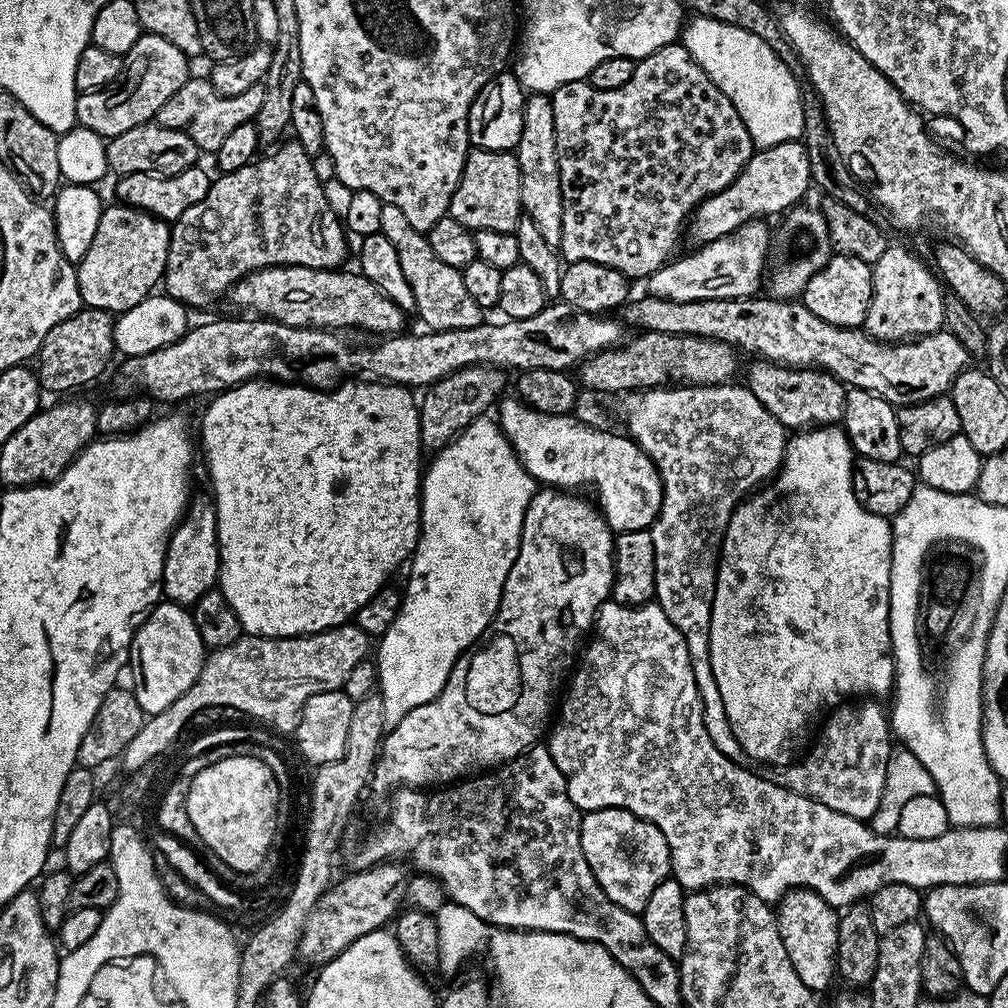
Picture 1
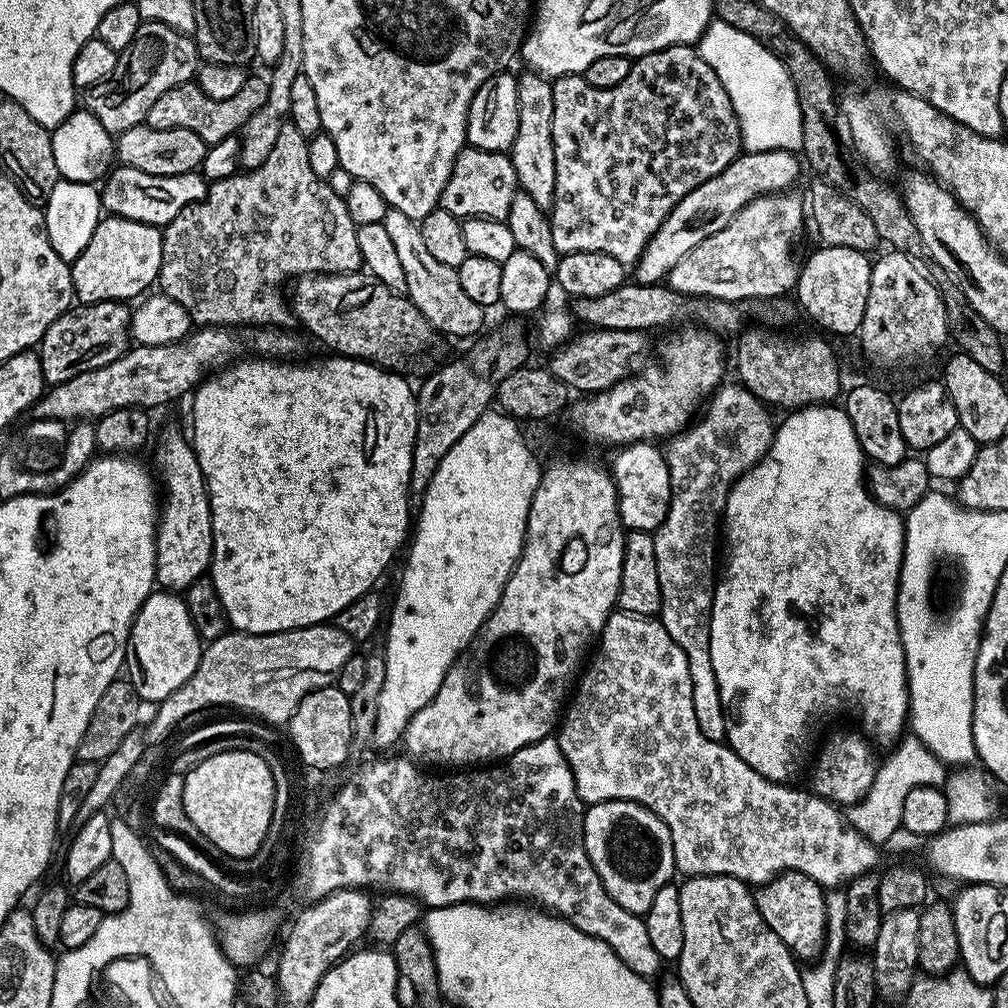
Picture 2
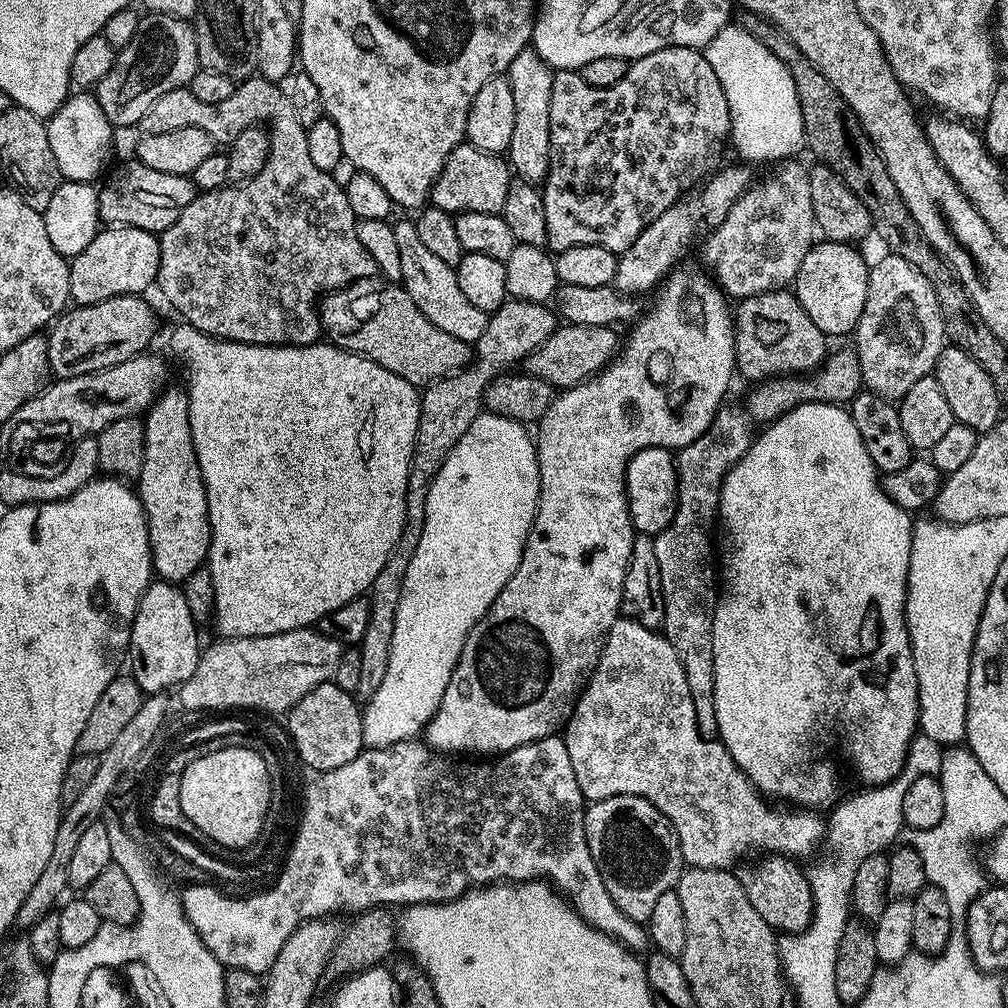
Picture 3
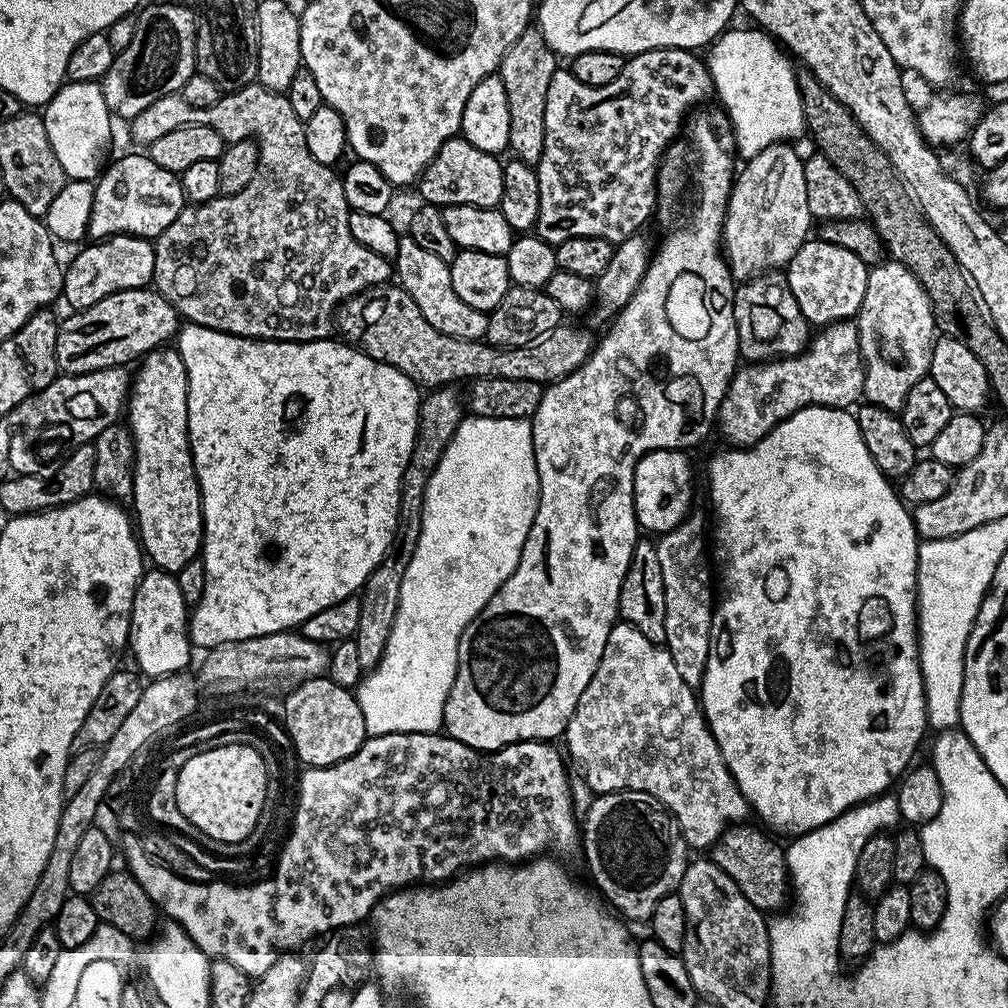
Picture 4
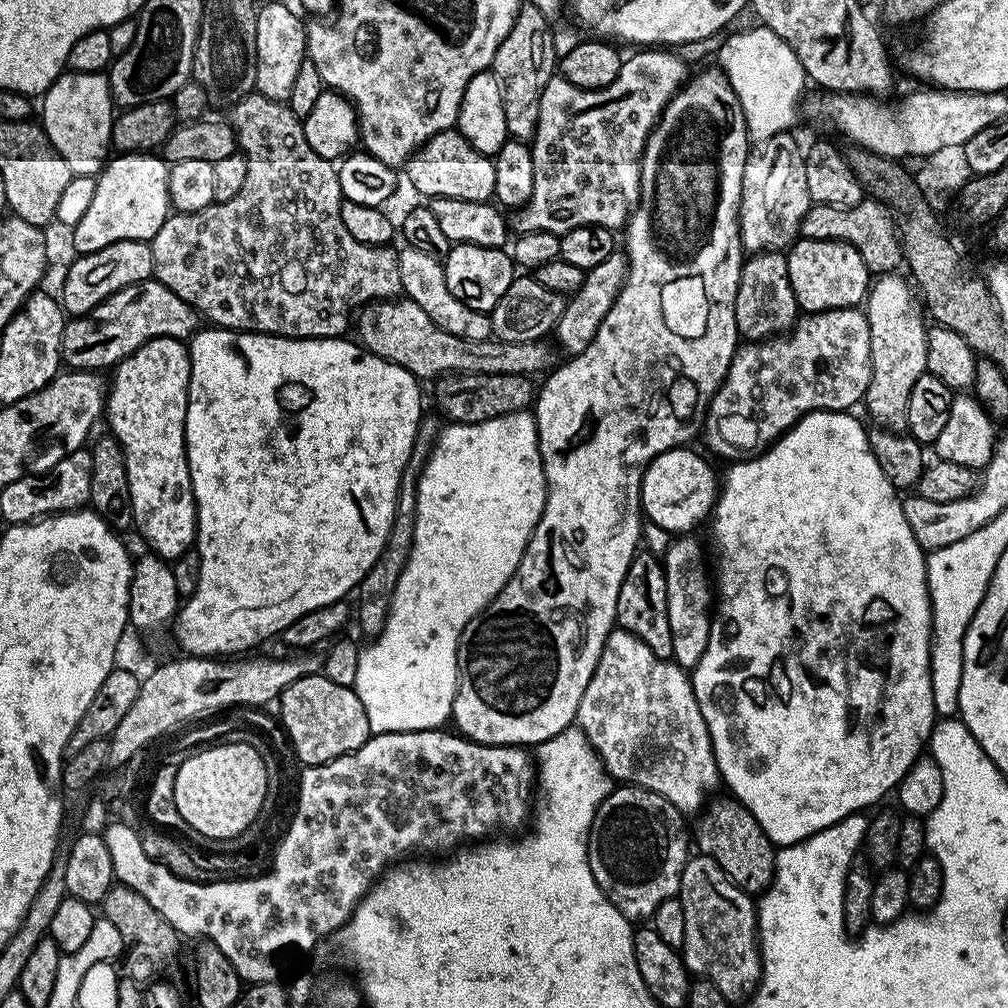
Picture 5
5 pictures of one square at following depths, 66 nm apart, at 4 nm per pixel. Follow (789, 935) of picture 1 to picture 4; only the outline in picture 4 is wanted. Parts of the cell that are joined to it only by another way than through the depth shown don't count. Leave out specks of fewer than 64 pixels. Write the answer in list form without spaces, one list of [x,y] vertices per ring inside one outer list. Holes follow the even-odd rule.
[[[741,822],[727,828],[723,836],[712,845],[710,859],[732,879],[734,886],[738,886],[742,894],[746,894],[746,898],[753,906],[765,914],[772,914],[783,909],[784,899],[789,899],[790,896],[790,877],[784,857],[785,849],[779,848],[763,827],[751,828],[750,825],[751,823]]]

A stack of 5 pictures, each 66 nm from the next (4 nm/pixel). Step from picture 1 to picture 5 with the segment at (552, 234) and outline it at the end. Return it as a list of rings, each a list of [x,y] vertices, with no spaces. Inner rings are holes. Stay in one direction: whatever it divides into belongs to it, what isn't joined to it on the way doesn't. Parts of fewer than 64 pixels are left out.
[[[531,2],[520,9],[518,18],[510,34],[498,46],[490,69],[498,78],[504,109],[506,110],[506,130],[513,140],[531,141],[538,126],[538,110],[542,90],[551,82],[558,68],[558,40],[552,37],[549,17],[542,14]]]

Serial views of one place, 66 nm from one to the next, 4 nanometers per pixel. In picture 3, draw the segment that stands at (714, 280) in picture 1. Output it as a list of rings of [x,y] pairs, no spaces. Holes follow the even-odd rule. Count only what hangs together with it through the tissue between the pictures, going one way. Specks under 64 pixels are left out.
[[[784,162],[769,174],[765,180],[757,179],[752,187],[746,189],[745,192],[734,202],[734,206],[730,210],[730,214],[726,214],[726,218],[716,228],[711,229],[708,241],[704,244],[704,260],[708,263],[707,271],[711,273],[717,284],[724,289],[725,293],[732,298],[743,298],[746,296],[756,296],[760,292],[771,292],[773,290],[783,289],[785,286],[791,285],[795,281],[798,270],[802,266],[802,258],[806,258],[806,254],[810,251],[814,243],[814,210],[810,202],[810,182],[805,165],[792,164],[796,162]]]

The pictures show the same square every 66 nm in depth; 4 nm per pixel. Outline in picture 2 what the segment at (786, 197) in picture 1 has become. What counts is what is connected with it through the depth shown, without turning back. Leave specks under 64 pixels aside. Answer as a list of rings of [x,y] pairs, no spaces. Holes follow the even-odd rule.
[[[786,150],[744,152],[737,156],[734,162],[730,162],[730,166],[726,166],[726,170],[722,170],[722,174],[718,174],[714,178],[702,182],[702,186],[690,190],[690,194],[686,194],[686,198],[682,198],[682,202],[678,202],[678,206],[674,206],[674,210],[670,210],[670,214],[664,219],[662,226],[658,226],[658,230],[645,246],[644,253],[634,265],[635,283],[661,283],[667,277],[668,272],[674,270],[674,266],[678,266],[678,262],[682,262],[682,258],[686,258],[686,254],[690,254],[690,250],[694,250],[694,246],[698,246],[698,242],[718,234],[718,230],[722,230],[722,226],[726,226],[730,222],[730,218],[734,218],[734,214],[738,214],[738,210],[742,210],[760,196],[766,196],[773,192],[789,191],[793,187],[792,183],[800,176],[800,164],[802,168],[801,157],[797,153]]]

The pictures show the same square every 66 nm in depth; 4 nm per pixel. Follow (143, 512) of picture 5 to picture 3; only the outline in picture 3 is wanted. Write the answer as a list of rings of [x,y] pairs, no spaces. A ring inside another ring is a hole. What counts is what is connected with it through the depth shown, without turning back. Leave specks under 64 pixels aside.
[[[172,387],[161,391],[143,417],[146,454],[138,481],[138,495],[148,520],[153,573],[161,580],[183,582],[194,574],[194,570],[205,567],[212,531],[204,479],[190,434],[188,394],[183,387]]]

